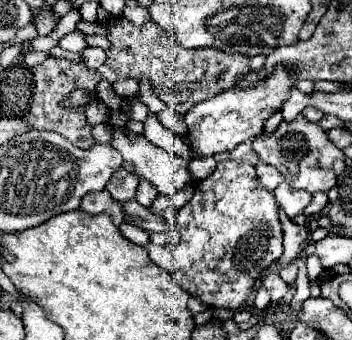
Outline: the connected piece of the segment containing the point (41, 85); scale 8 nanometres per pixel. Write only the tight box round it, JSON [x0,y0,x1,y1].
[24,59,98,149]

